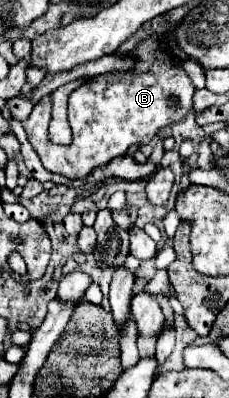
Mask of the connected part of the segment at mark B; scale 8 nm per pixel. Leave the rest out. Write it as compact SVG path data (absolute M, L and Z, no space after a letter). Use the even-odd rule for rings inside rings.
M147 39L147 41L143 41L139 45L137 67L133 71L129 71L129 73L107 73L107 75L99 75L99 77L95 77L93 81L81 85L77 91L73 91L69 95L69 107L67 109L69 109L69 125L73 129L73 143L69 147L53 145L49 141L49 133L47 133L47 127L49 127L49 121L51 121L51 99L49 97L41 99L35 105L33 113L23 121L23 127L25 127L25 133L27 133L29 143L33 145L33 149L37 151L37 155L41 157L41 163L43 163L43 167L47 171L65 175L69 179L83 179L95 167L103 167L111 159L115 159L117 155L127 153L127 149L133 143L139 143L139 145L149 143L157 135L157 131L161 131L163 127L167 127L167 125L171 125L175 121L181 121L191 111L193 93L195 93L193 83L189 81L189 77L185 75L183 69L179 69L179 67L173 65L173 59L165 53L163 45L157 39ZM171 99L177 99L179 101L177 107L173 107L169 103Z

